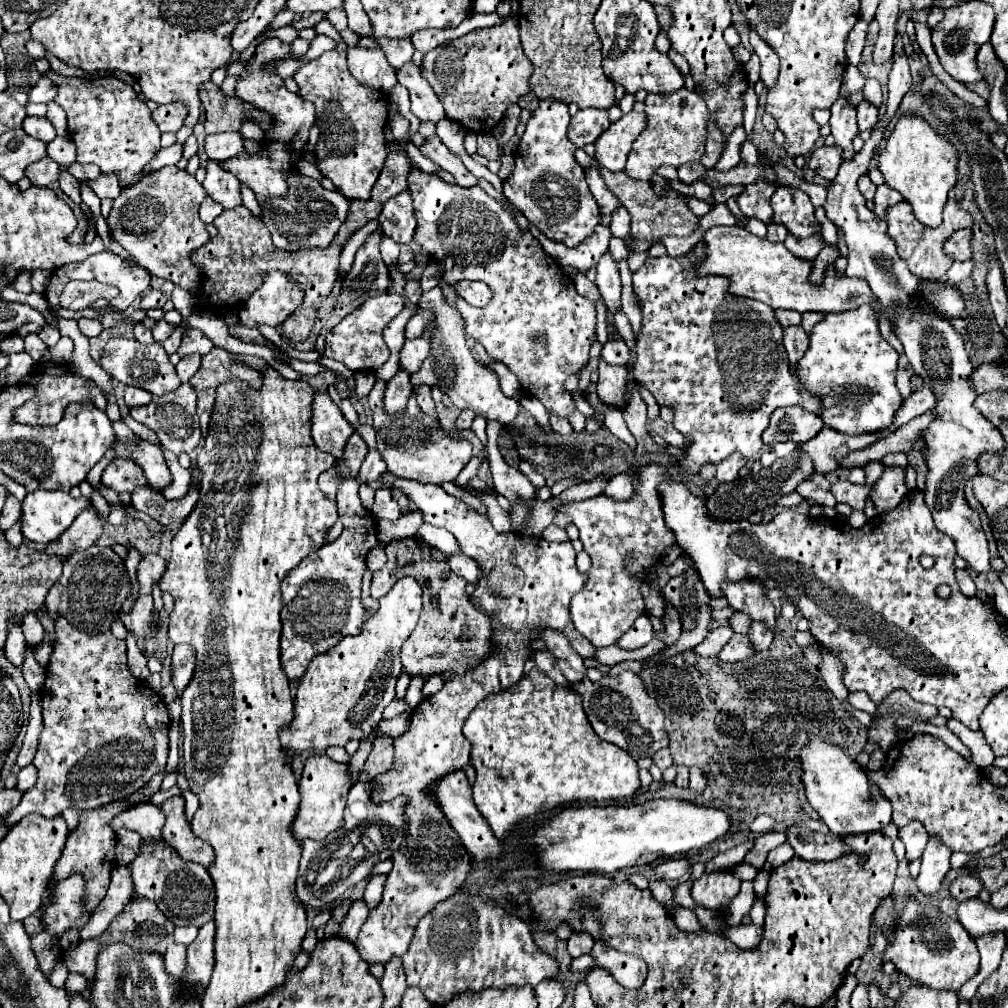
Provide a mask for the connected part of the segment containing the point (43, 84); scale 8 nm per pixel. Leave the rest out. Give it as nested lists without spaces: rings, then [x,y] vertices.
[[[40,78],[38,82],[36,82],[36,86],[30,90],[30,94],[28,94],[28,100],[30,102],[44,102],[44,104],[48,104],[50,100],[54,100],[54,96],[56,96],[56,86],[54,86],[54,82],[50,80],[50,78]]]

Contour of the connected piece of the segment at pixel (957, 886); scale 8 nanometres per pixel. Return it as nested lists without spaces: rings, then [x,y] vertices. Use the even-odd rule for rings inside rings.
[[[958,876],[950,884],[950,896],[954,900],[958,900],[958,902],[964,902],[968,898],[974,898],[980,890],[982,890],[982,884],[974,876]]]

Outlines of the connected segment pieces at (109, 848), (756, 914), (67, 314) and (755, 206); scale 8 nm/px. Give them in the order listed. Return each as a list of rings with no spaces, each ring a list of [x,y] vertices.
[[[112,802],[94,810],[86,810],[80,814],[80,826],[76,830],[70,832],[64,852],[60,856],[60,860],[56,862],[54,874],[52,874],[52,882],[50,886],[54,886],[58,880],[68,878],[72,874],[82,874],[86,878],[86,888],[84,888],[84,908],[88,912],[94,912],[96,906],[100,904],[100,900],[106,896],[108,884],[110,884],[110,872],[116,866],[116,832],[110,828],[110,820],[120,814],[122,810],[126,810],[130,806],[124,806],[120,802]]]
[[[756,899],[754,904],[752,905],[752,908],[750,909],[749,914],[750,914],[751,923],[759,927],[763,927],[766,914],[765,902]]]
[[[106,250],[100,252],[100,254],[94,254],[94,256],[90,256],[90,258],[86,258],[86,260],[82,260],[82,262],[72,262],[72,264],[64,264],[64,266],[56,268],[56,270],[52,272],[52,278],[50,278],[50,284],[48,284],[48,290],[46,290],[46,300],[48,300],[48,304],[54,308],[54,312],[56,312],[58,316],[62,316],[62,318],[72,318],[72,320],[80,320],[80,318],[94,318],[94,320],[98,320],[98,318],[102,316],[102,310],[100,310],[100,308],[88,308],[88,310],[72,312],[72,310],[62,310],[62,308],[58,306],[58,298],[60,298],[60,294],[62,294],[62,288],[68,284],[68,280],[98,280],[98,282],[102,282],[102,284],[110,284],[110,286],[118,288],[118,290],[120,290],[120,296],[112,298],[112,300],[106,304],[106,310],[108,310],[108,308],[116,308],[118,312],[124,312],[124,310],[134,302],[134,298],[142,296],[142,292],[148,288],[148,284],[150,284],[150,274],[148,274],[148,270],[144,270],[142,266],[138,266],[134,260],[128,262],[128,260],[120,258],[118,254],[112,254],[112,252],[106,252]]]
[[[758,180],[756,184],[748,184],[748,190],[744,190],[738,198],[738,206],[744,216],[748,218],[758,218],[764,224],[770,224],[772,220],[772,208],[770,208],[770,196],[774,194],[776,186]]]

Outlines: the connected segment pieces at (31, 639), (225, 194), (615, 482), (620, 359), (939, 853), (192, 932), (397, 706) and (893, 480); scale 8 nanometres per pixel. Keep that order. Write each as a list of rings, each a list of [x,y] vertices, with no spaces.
[[[30,614],[30,616],[24,618],[24,622],[22,622],[22,632],[24,632],[24,636],[26,636],[26,644],[28,644],[32,650],[34,650],[38,644],[42,644],[42,640],[44,640],[44,628],[42,628],[40,620],[38,620],[34,614]]]
[[[208,159],[202,185],[214,202],[222,204],[224,208],[236,208],[242,204],[240,184],[236,176],[230,176],[230,172],[222,170],[220,164],[221,161]]]
[[[636,464],[630,466],[628,472],[624,474],[616,474],[612,476],[612,480],[608,482],[608,486],[602,490],[602,494],[614,496],[614,500],[628,500],[628,496],[632,496],[632,484],[630,484],[630,474],[636,470]]]
[[[614,334],[612,338],[608,338],[608,342],[606,342],[604,348],[602,348],[602,358],[604,358],[608,364],[626,366],[626,364],[628,364],[628,356],[630,356],[630,350],[628,350],[628,346],[624,344],[622,336],[618,336],[618,334]]]
[[[930,836],[926,850],[922,854],[920,874],[916,878],[918,888],[924,894],[932,894],[940,888],[946,872],[950,870],[950,856],[952,856],[952,850],[946,844],[940,844],[936,836]]]
[[[184,926],[184,928],[176,928],[174,930],[174,940],[178,942],[178,944],[190,944],[194,938],[196,938],[196,934],[198,934],[198,930],[196,928],[190,928],[190,926]]]
[[[394,698],[386,708],[384,708],[384,718],[394,718],[398,714],[404,714],[404,712],[412,712],[412,708],[408,706],[408,702],[404,698]]]
[[[886,466],[880,480],[872,486],[870,500],[879,514],[893,510],[900,504],[900,500],[904,500],[908,492],[904,484],[904,472],[906,470],[902,466]]]

